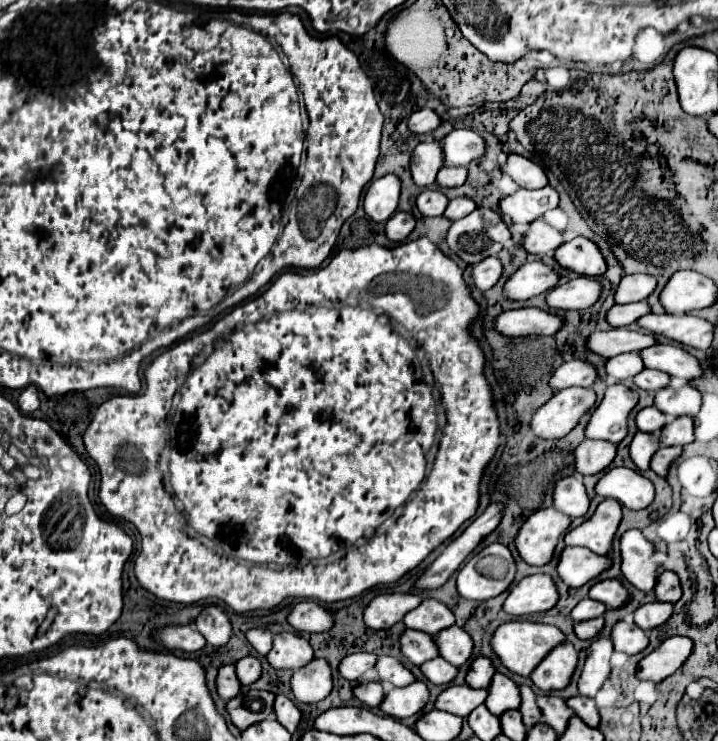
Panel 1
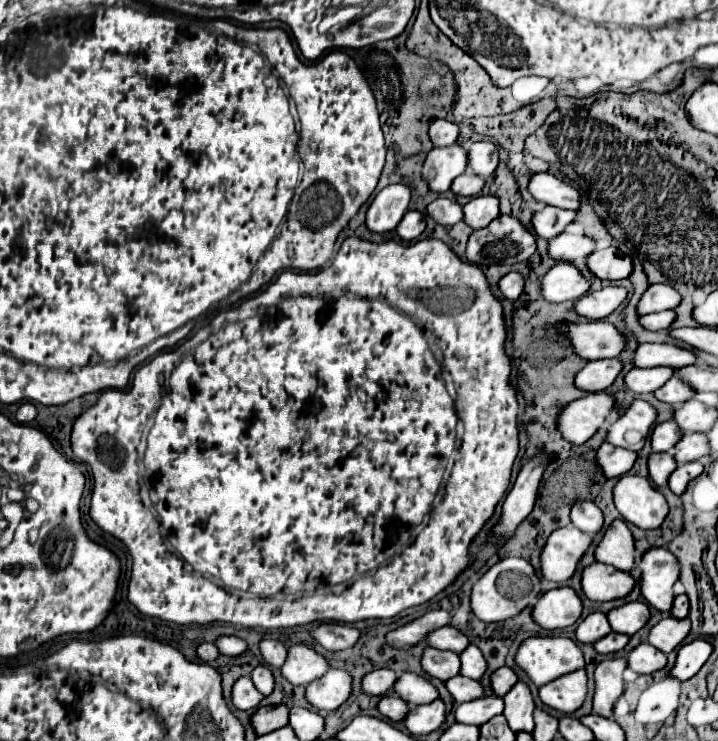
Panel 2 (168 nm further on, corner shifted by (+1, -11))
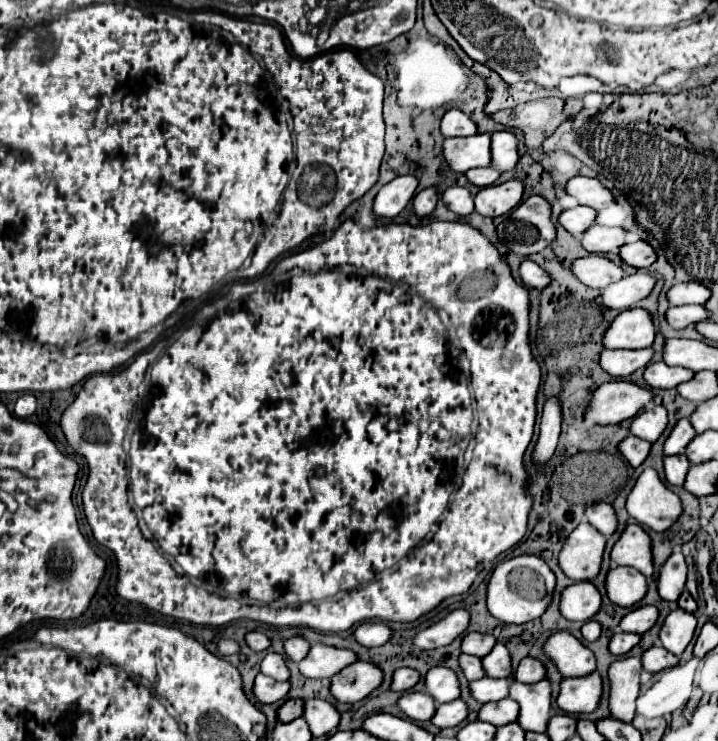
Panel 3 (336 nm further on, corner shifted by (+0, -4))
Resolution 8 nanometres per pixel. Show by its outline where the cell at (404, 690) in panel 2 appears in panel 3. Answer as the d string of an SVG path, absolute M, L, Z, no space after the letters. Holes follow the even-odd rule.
M433 667L423 677L425 693L431 695L437 703L459 699L459 681L457 675L447 667Z

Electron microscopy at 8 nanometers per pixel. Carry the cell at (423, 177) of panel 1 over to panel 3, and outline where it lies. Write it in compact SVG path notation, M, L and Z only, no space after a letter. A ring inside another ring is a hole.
M471 135L471 137L453 137L443 141L443 157L447 167L453 173L465 173L473 167L491 165L489 153L491 135Z

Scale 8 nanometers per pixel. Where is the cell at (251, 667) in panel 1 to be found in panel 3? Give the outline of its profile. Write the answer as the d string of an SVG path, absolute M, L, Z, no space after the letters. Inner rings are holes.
M267 653L267 657L261 661L261 673L275 679L275 681L287 681L289 679L289 669L285 667L285 661L277 653Z

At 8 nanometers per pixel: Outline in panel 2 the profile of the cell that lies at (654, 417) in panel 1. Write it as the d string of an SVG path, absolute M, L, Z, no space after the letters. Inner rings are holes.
M674 420L662 422L652 432L652 450L654 452L668 452L670 448L674 448L674 444L678 444L680 438L682 438L682 434L680 434L680 428Z

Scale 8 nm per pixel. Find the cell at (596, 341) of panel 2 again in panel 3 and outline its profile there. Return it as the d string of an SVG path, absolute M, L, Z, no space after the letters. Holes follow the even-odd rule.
M645 309L621 311L603 333L605 349L645 349L655 339L655 327Z

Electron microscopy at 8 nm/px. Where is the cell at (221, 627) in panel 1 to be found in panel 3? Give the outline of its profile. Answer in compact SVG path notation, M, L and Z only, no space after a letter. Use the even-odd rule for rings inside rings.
M259 631L247 633L247 635L245 635L245 643L247 643L253 651L263 651L263 649L269 647L269 639L267 639L263 633L259 633Z

